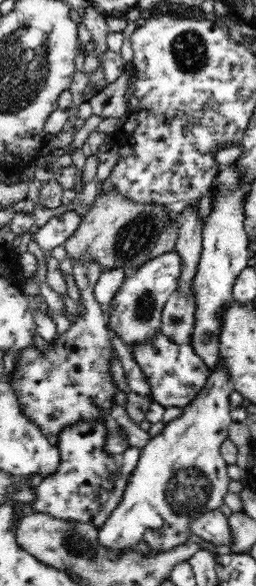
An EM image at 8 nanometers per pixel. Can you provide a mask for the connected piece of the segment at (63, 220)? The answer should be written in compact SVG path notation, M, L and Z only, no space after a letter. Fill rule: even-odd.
M66 211L52 217L36 232L36 244L45 251L51 251L56 246L64 245L67 239L74 234L82 219L80 213L73 211Z

